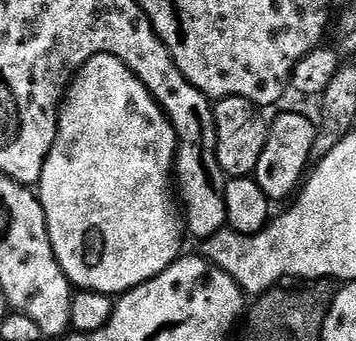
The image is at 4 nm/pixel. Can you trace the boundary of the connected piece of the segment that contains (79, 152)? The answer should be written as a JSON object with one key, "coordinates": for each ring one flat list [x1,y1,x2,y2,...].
{"coordinates":[[96,54,82,65,82,69,74,75,62,99,54,131,54,142,50,146,50,154,46,157,40,180,36,183,36,193,46,217,46,231,50,237,54,255,60,268,68,276,71,287,78,290,94,290,97,294,121,296,127,290,135,290,140,284,160,276,160,272,164,272,164,268,168,268,183,253,184,222,172,197,174,156,177,152,178,137,170,126,169,118,162,113,162,107,154,101,154,97,146,91,145,84,119,58,111,54]]}

